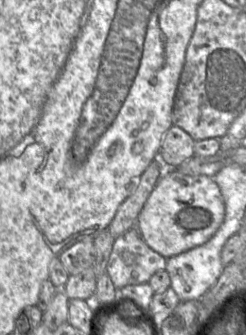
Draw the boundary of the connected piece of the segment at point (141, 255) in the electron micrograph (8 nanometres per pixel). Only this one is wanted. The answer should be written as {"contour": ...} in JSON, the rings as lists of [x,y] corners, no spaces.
{"contour":[[[136,226],[115,238],[106,271],[116,289],[127,285],[148,283],[151,276],[166,268],[167,259],[151,249],[141,237]]]}

